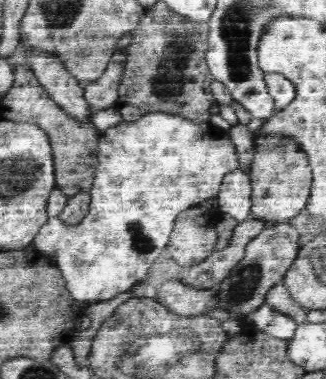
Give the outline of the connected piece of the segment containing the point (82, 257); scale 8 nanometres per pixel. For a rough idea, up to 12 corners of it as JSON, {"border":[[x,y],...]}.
{"border":[[167,111],[98,135],[90,209],[34,245],[93,304],[130,290],[177,216],[240,168]]}

